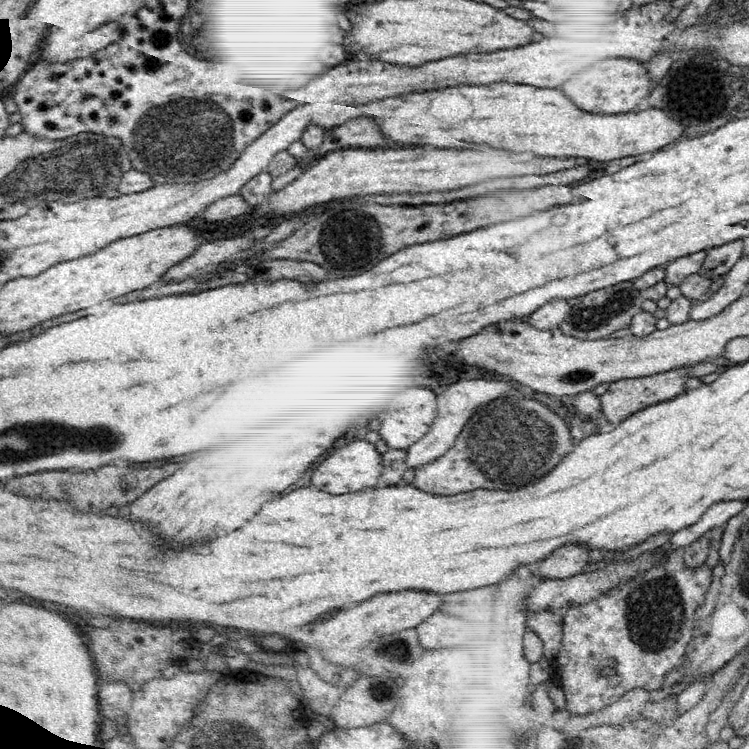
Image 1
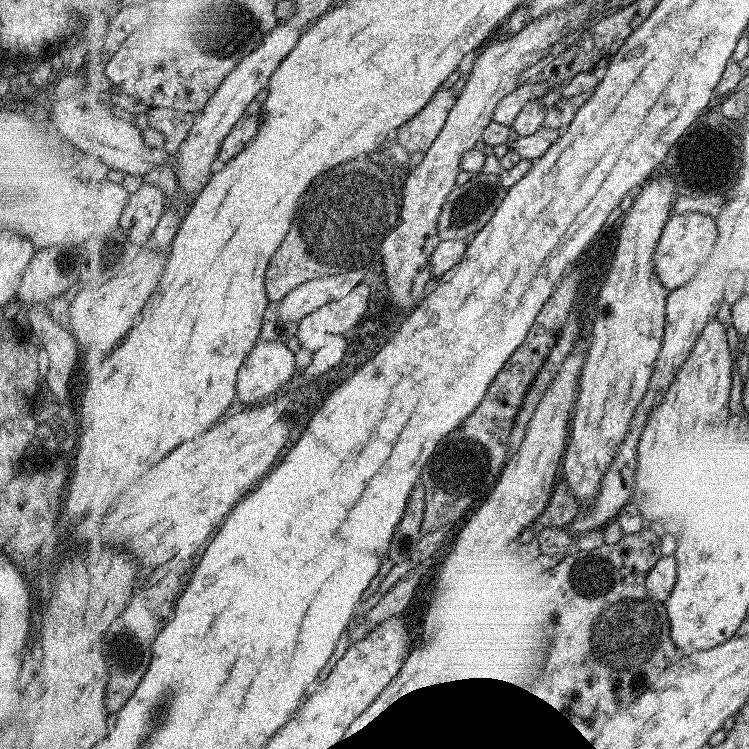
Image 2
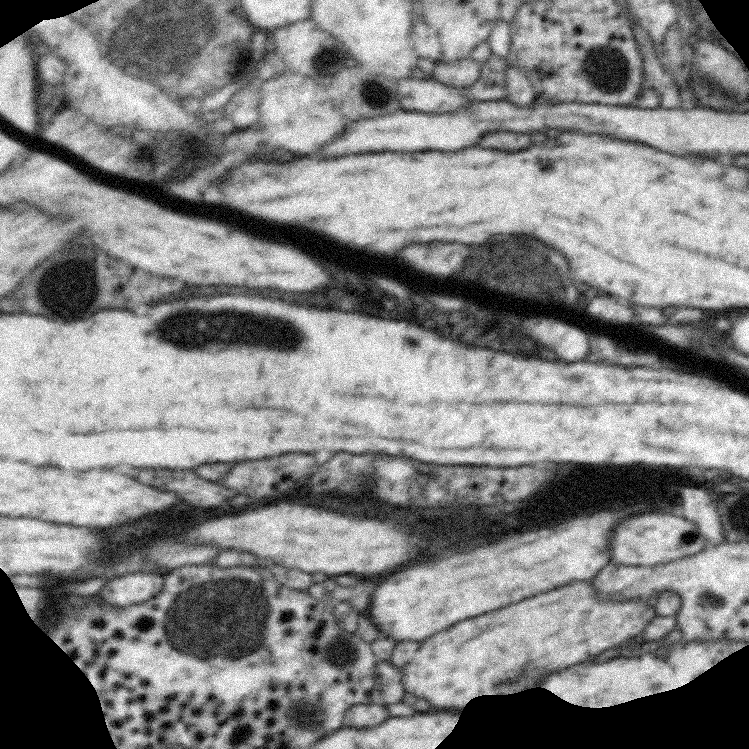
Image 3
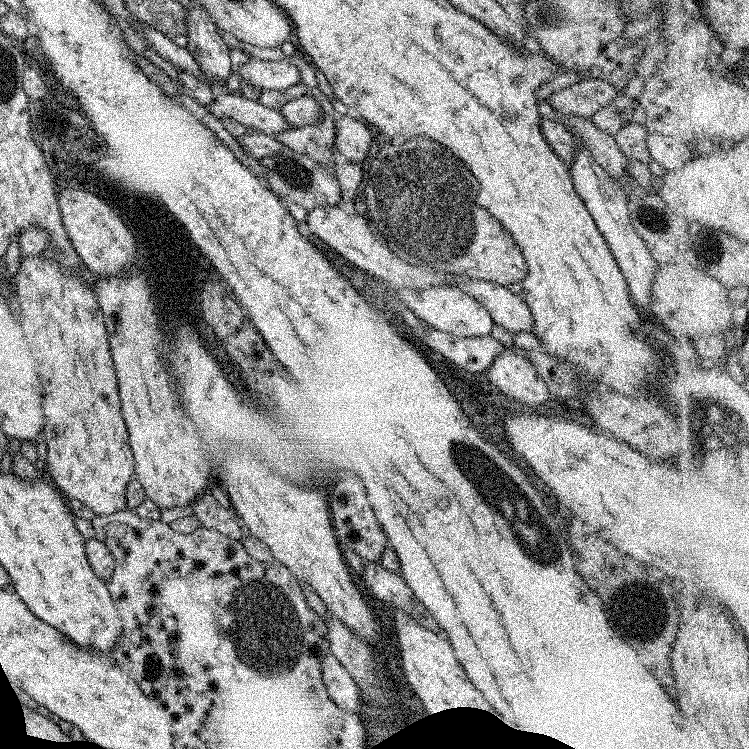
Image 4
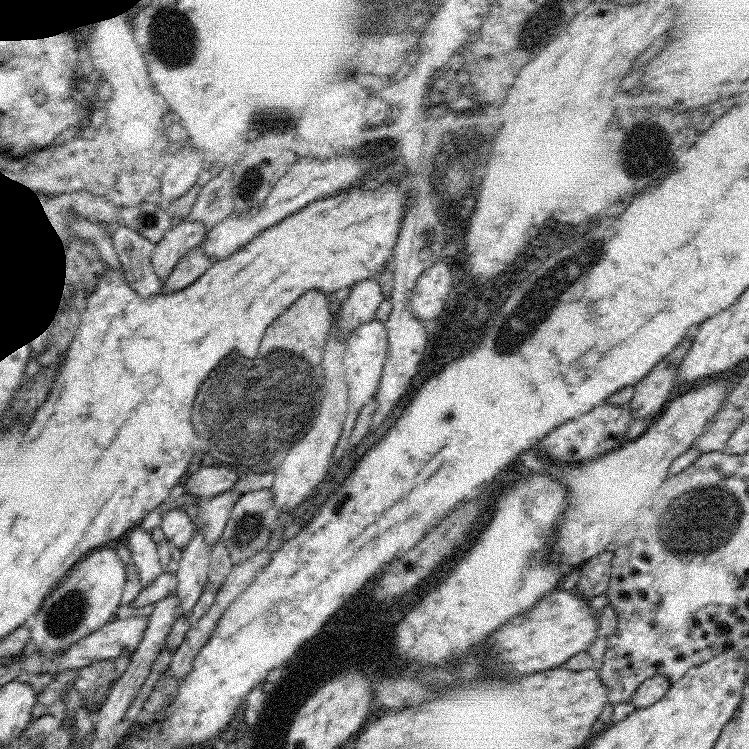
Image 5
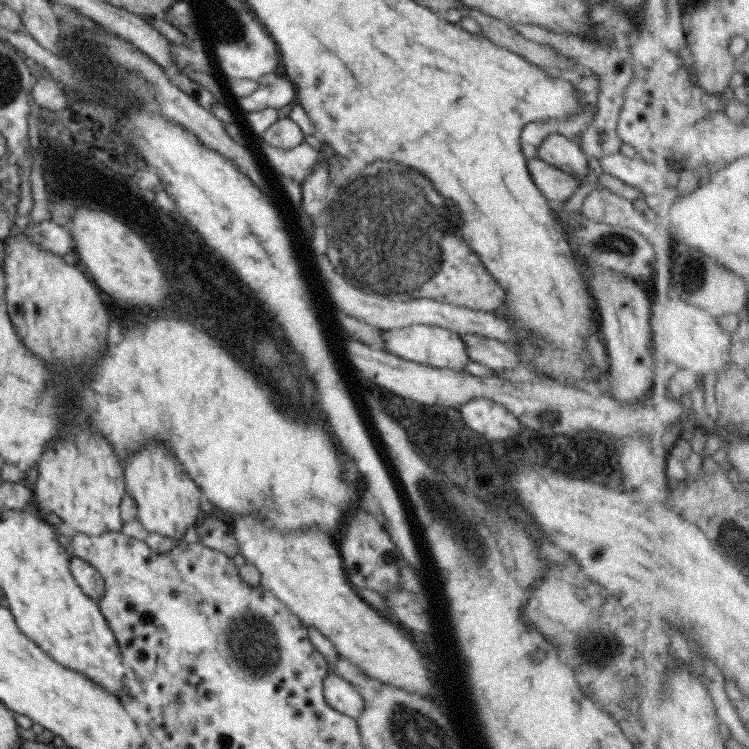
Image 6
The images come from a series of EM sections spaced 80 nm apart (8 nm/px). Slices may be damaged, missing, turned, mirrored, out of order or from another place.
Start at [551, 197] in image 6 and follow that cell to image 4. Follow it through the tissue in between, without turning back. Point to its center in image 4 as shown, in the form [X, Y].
[565, 145]

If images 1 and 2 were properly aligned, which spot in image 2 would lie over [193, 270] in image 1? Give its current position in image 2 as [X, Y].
[381, 606]

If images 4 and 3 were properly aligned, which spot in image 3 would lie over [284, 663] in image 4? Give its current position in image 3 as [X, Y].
[175, 621]

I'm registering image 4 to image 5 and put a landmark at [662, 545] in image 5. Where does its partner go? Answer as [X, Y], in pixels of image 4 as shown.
[244, 589]

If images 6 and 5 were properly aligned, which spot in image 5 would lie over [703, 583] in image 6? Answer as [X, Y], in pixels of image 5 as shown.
[573, 61]

